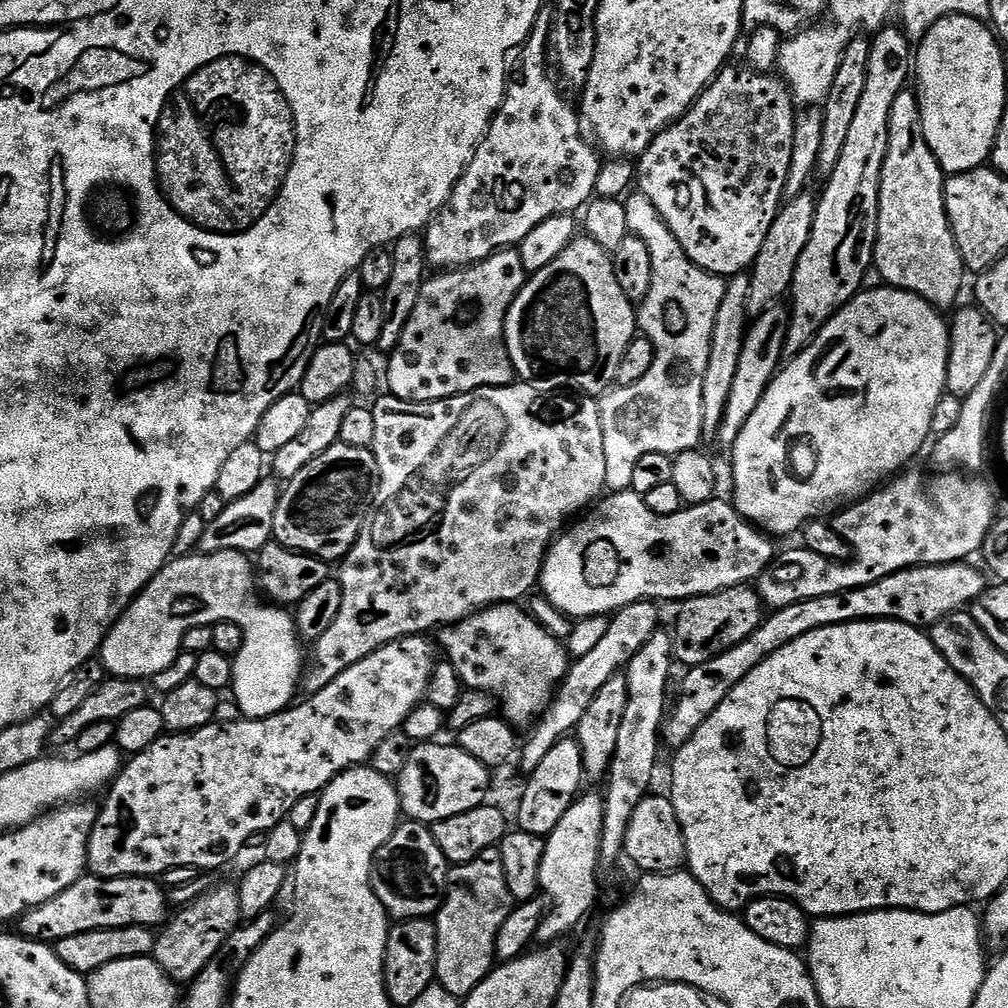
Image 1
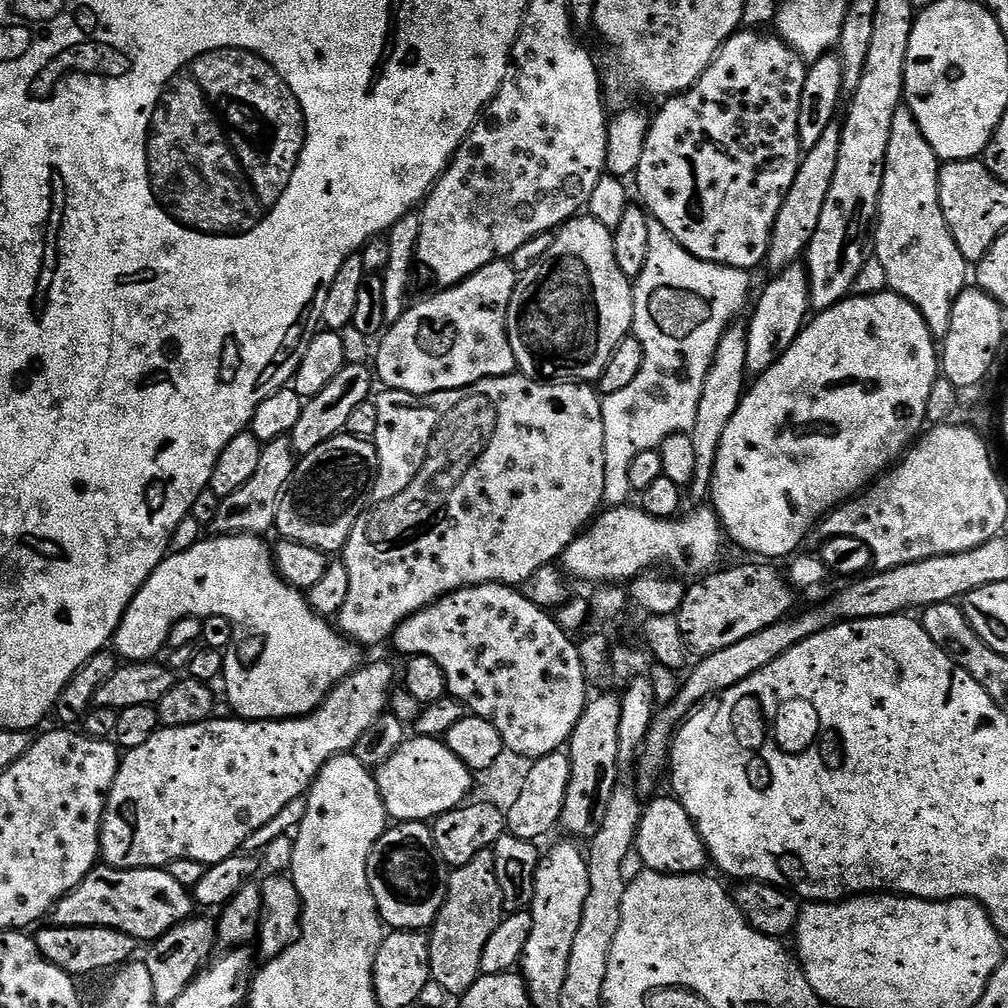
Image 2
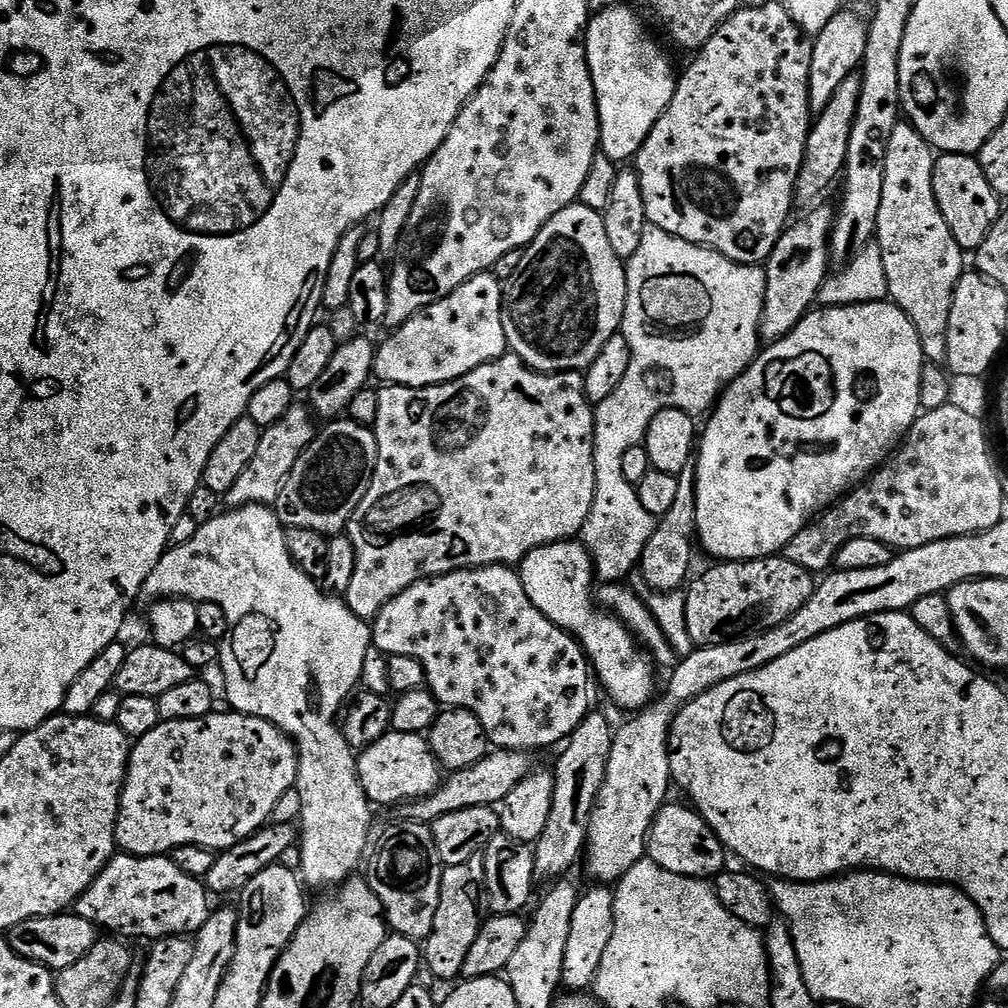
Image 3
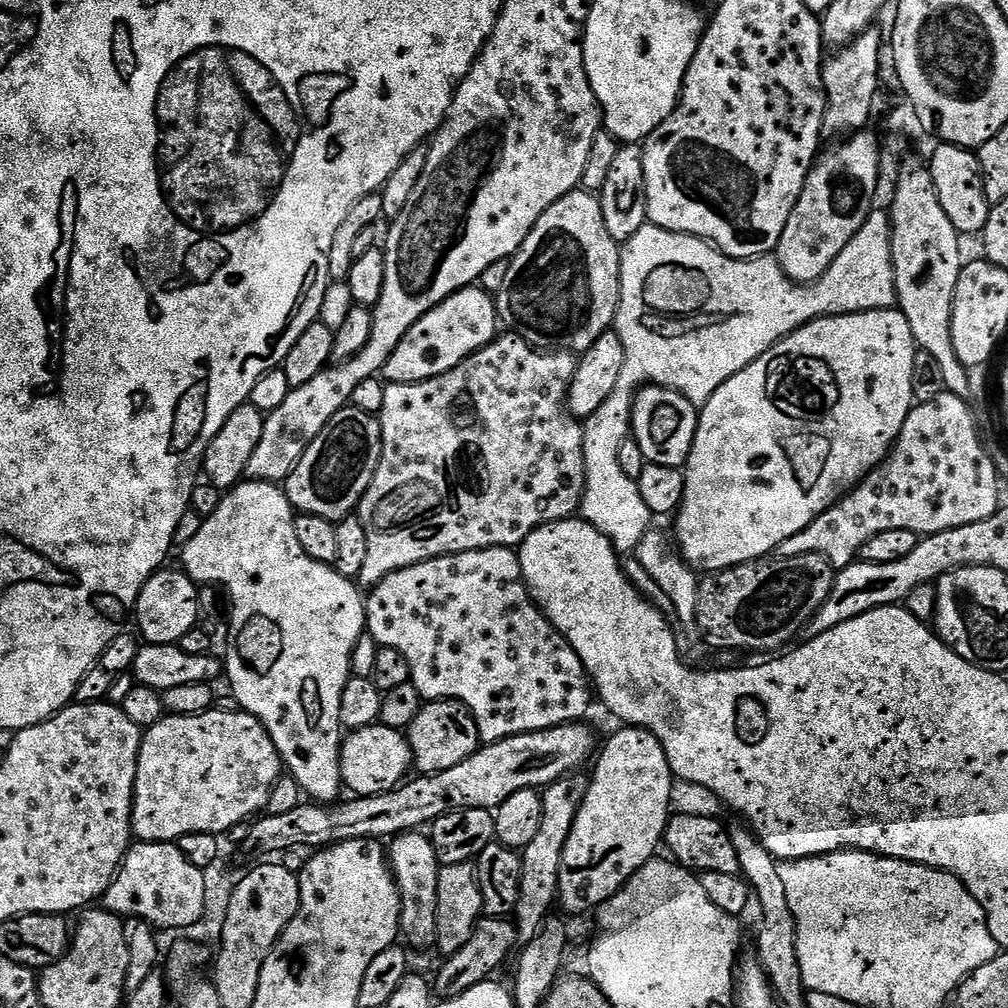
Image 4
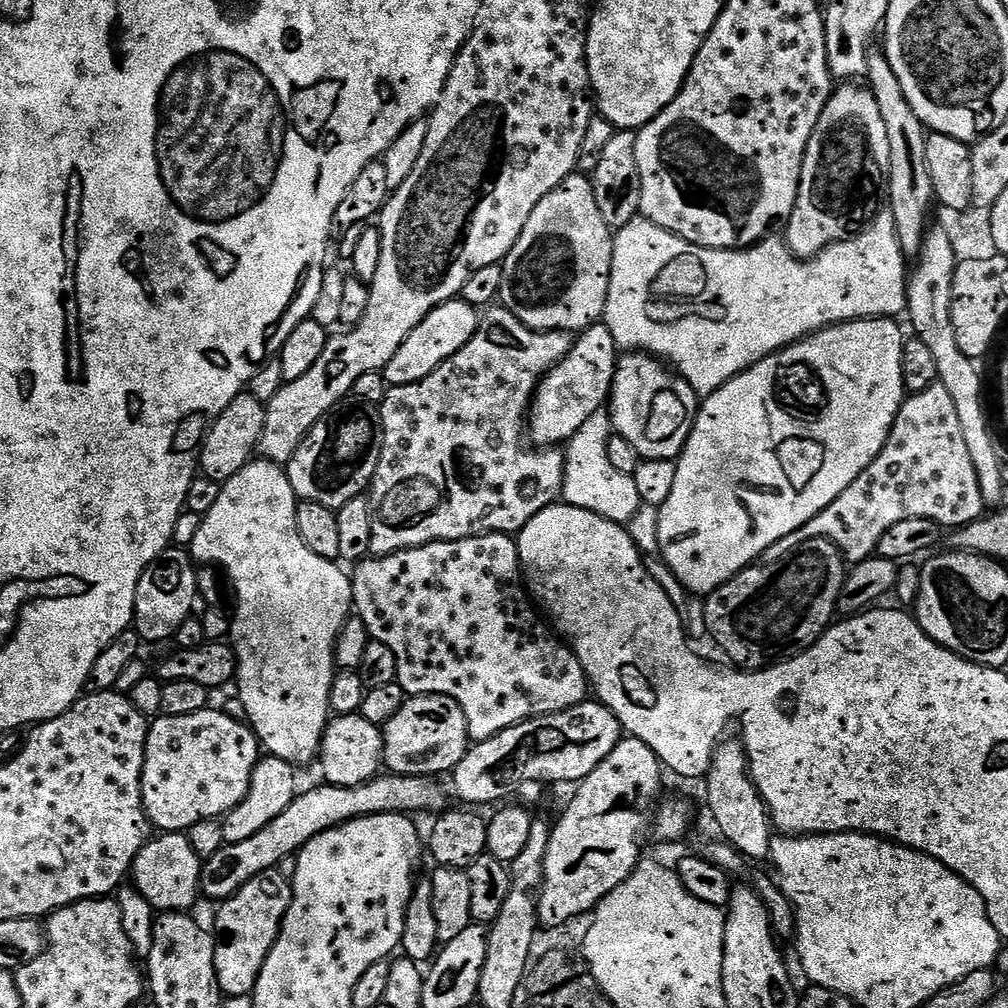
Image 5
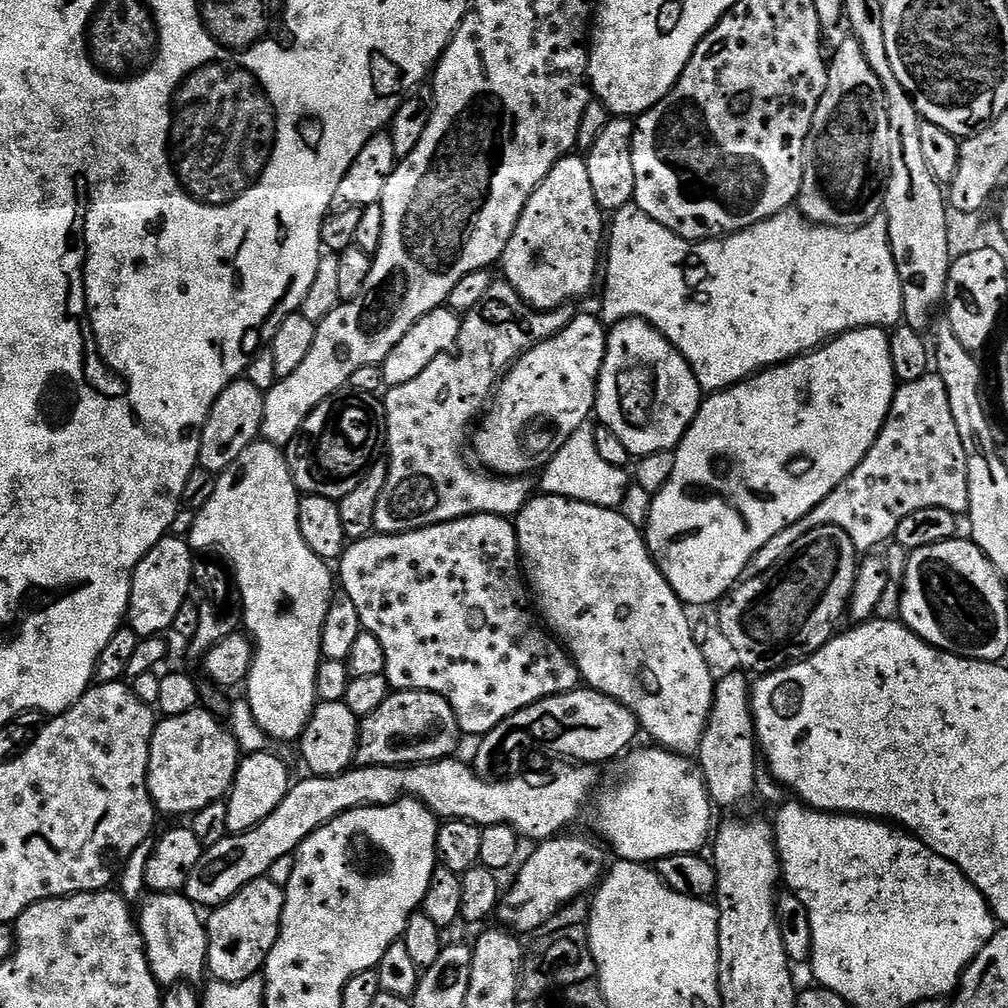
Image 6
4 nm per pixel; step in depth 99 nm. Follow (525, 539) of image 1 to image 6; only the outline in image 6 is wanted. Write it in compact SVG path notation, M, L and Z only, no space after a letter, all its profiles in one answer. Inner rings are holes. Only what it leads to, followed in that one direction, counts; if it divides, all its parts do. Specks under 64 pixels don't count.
M497 279L486 290L482 302L474 310L463 313L456 345L449 352L438 354L418 378L410 378L402 386L388 388L383 393L384 413L386 414L386 463L388 477L386 486L382 486L382 498L378 498L378 510L374 510L375 531L389 536L422 530L426 526L445 524L451 520L490 514L515 518L533 499L531 479L505 478L479 467L471 468L464 457L466 441L474 425L481 419L486 405L491 401L504 373L524 355L528 349L551 336L557 336L568 323L574 312L571 307L555 308L553 312L537 312L524 301L510 286L507 280Z

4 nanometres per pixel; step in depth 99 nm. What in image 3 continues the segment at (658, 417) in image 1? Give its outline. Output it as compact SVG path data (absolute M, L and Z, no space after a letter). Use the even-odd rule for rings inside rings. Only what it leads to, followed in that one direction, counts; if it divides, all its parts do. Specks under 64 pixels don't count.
M649 227L648 231L644 233L642 246L638 246L635 254L626 261L626 271L628 274L628 297L626 298L622 335L626 338L626 342L630 342L630 350L632 351L630 370L626 370L626 378L622 378L622 382L618 382L618 390L614 390L614 394L610 394L610 398L603 400L595 409L596 493L594 494L594 506L590 510L588 520L584 523L582 529L582 543L588 552L592 554L595 575L604 582L620 582L628 578L626 576L630 575L632 571L637 571L642 550L646 546L646 542L650 542L654 527L654 518L648 513L646 506L642 506L634 485L626 482L626 474L622 474L622 462L626 455L626 450L645 443L645 436L648 433L650 422L662 410L667 408L683 408L685 410L693 410L692 408L711 409L719 401L724 389L733 380L737 380L752 365L752 361L756 359L762 348L760 322L764 318L764 295L766 294L766 278L768 277L767 271L763 267L754 264L736 264L730 258L726 258L722 253L716 251L715 248L704 248L701 244L691 244L682 238L666 234L661 228L654 227Z

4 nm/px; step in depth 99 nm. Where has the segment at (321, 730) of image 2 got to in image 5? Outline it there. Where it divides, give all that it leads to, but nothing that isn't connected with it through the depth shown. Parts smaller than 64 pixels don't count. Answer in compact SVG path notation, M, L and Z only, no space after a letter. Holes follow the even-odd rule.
M203 708L198 714L182 714L182 718L157 716L148 725L148 741L142 774L142 798L149 825L161 833L182 832L198 822L218 820L227 816L250 790L250 780L257 762L262 759L262 745L256 733L244 720L235 720L227 711Z

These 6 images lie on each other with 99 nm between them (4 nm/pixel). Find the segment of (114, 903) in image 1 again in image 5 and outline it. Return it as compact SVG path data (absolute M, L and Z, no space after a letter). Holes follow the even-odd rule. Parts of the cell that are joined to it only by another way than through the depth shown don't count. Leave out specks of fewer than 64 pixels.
M166 832L149 839L148 843L140 849L140 853L136 855L136 861L132 863L130 873L131 883L136 891L142 894L142 898L146 898L146 902L150 902L150 906L157 913L165 912L188 912L196 904L196 899L201 899L200 891L200 869L202 861L198 854L194 854L194 846L190 846L187 835L182 832Z

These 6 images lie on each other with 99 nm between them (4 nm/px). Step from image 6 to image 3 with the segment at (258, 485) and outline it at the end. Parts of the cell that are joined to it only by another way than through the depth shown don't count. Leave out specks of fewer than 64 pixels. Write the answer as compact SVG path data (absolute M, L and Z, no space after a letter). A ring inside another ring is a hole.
M247 504L221 511L210 522L199 525L190 542L169 547L150 578L146 578L143 595L149 596L152 602L179 598L222 606L232 640L232 652L225 651L222 656L223 695L233 704L233 712L257 716L281 728L300 753L300 773L295 787L302 798L298 853L303 883L316 888L343 884L359 866L372 832L374 808L360 785L356 769L358 756L337 723L340 707L347 702L348 695L350 700L357 691L362 662L366 662L366 654L374 647L369 621L358 618L339 595L329 594L296 565L277 509L266 504Z

